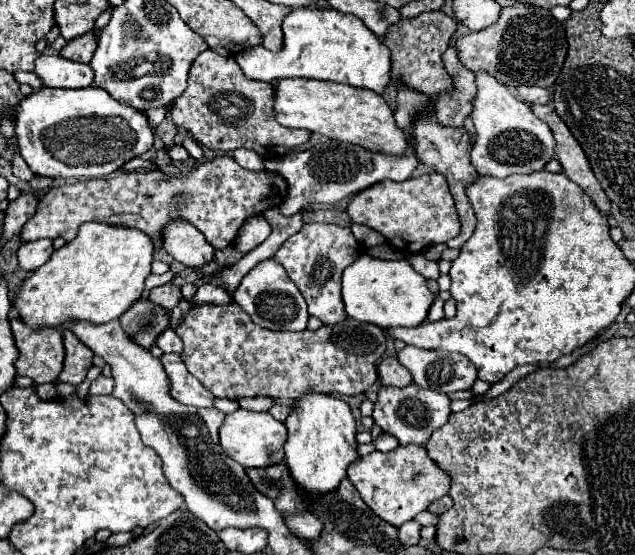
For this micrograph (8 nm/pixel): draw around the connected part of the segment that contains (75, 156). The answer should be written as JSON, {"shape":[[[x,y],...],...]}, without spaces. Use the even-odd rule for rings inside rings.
{"shape":[[[40,88],[22,98],[16,108],[16,136],[20,154],[38,176],[50,178],[106,178],[128,160],[152,148],[154,132],[146,114],[122,106],[102,88],[82,90]]]}

